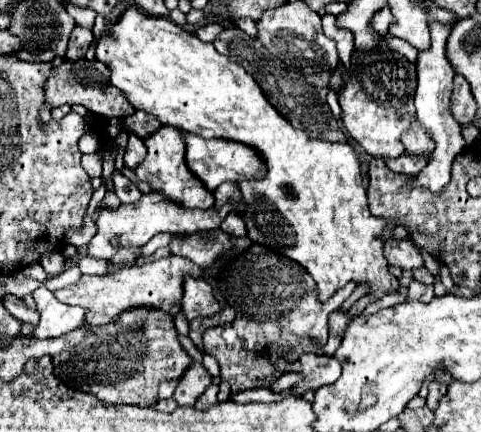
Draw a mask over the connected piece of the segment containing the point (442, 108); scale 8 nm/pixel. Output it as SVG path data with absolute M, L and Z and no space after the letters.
M431 23L431 49L421 51L419 61L417 61L417 77L419 77L419 85L417 85L417 91L415 91L417 119L429 131L429 135L433 137L437 147L431 153L433 159L429 161L429 165L419 175L415 175L415 179L409 183L409 187L413 187L413 185L427 187L431 193L441 193L441 189L449 183L451 163L453 163L455 155L465 149L465 139L461 135L461 125L449 113L449 95L451 95L451 89L453 89L453 85L451 85L453 77L455 77L453 67L451 67L451 63L447 61L447 55L445 55L445 43L447 43L449 31L451 31L449 25Z

